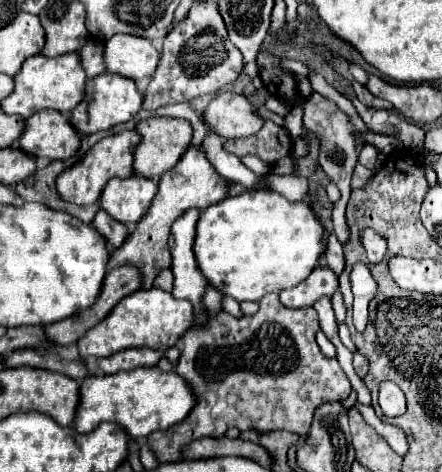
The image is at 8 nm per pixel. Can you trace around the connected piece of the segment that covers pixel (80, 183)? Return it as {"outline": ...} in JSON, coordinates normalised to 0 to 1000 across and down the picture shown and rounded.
{"outline":[[[281,275],[253,288],[231,292],[226,301],[217,301],[186,339],[176,339],[163,356],[145,360],[131,377],[127,377],[127,403],[136,411],[136,419],[145,428],[163,428],[163,432],[181,432],[181,436],[199,436],[199,432],[217,432],[231,398],[240,394],[240,386],[249,377],[267,377],[267,373],[294,373],[299,360],[299,318],[312,305],[312,280],[303,275]]]}

